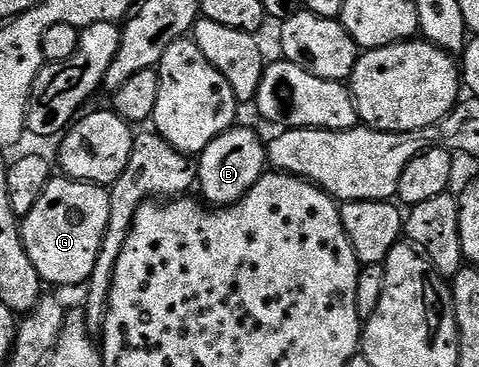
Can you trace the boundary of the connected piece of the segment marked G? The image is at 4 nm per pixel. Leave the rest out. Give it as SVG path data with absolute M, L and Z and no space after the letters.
M65 177L51 178L44 189L40 201L30 212L20 219L22 244L28 253L28 261L36 265L36 273L43 284L54 287L78 287L90 282L92 269L96 269L96 257L100 257L100 245L104 241L104 233L108 229L108 209L110 208L110 192L105 186L96 183L85 183L79 179Z

